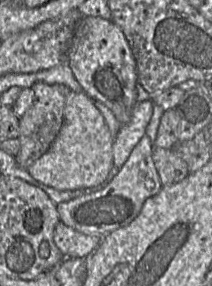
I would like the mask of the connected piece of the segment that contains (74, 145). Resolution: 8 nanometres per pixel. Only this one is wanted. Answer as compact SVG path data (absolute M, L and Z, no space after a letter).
M70 91L64 107L61 129L49 150L27 172L37 181L60 191L77 190L101 184L113 168L113 141L104 117L94 100L84 91Z

